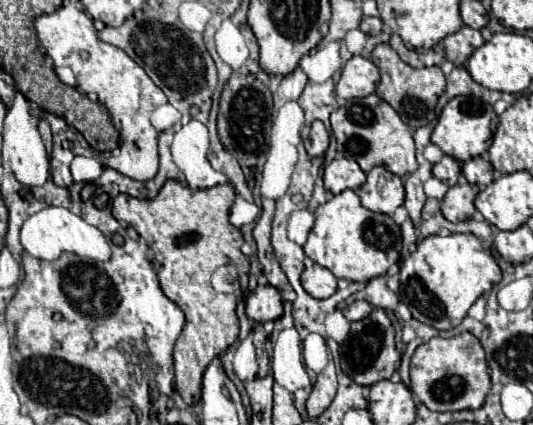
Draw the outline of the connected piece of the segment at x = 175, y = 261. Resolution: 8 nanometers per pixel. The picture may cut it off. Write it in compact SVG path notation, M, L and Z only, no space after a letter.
M166 181L154 199L134 199L118 195L112 203L112 215L134 227L148 247L154 251L154 269L158 273L164 295L174 301L186 315L184 331L174 345L174 385L186 405L196 405L202 395L202 373L208 363L224 353L238 339L236 297L216 293L210 285L212 273L220 265L234 265L238 271L248 271L248 259L242 255L242 233L228 221L236 191L230 183L210 189L190 191L178 181Z

